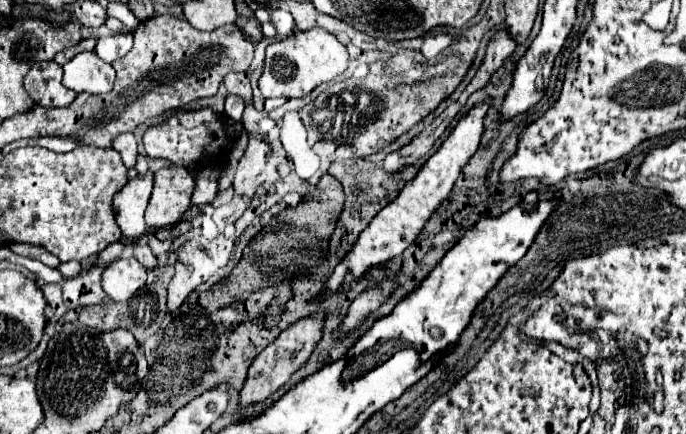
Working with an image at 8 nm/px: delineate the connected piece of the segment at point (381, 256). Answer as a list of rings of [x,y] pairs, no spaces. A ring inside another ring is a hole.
[[[484,100],[480,104],[476,104],[474,108],[468,110],[466,116],[460,118],[460,122],[456,124],[456,128],[450,132],[448,140],[442,142],[442,146],[436,150],[436,154],[432,154],[426,164],[418,170],[418,174],[414,176],[412,182],[408,182],[402,192],[398,194],[398,198],[394,202],[390,202],[386,208],[382,208],[376,218],[370,222],[370,226],[358,236],[354,248],[348,252],[348,256],[336,266],[334,274],[330,276],[326,288],[334,294],[338,292],[342,278],[346,274],[346,270],[350,270],[354,276],[364,274],[368,268],[382,264],[398,254],[402,254],[420,234],[420,230],[424,228],[424,224],[428,222],[428,218],[432,216],[432,212],[440,206],[440,202],[444,198],[448,198],[462,166],[468,162],[468,158],[478,150],[480,146],[480,138],[486,130],[484,126],[484,118],[488,116],[490,110],[490,100]]]

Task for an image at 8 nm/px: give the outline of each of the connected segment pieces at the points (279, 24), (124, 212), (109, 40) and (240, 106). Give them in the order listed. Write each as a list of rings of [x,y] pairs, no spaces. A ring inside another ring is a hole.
[[[276,8],[272,12],[272,24],[274,24],[277,30],[277,36],[280,39],[285,39],[290,36],[292,30],[294,30],[294,26],[296,26],[292,14],[288,10],[284,10],[284,8]]]
[[[148,170],[146,174],[136,174],[114,196],[116,222],[126,238],[140,238],[146,232],[144,210],[152,192],[152,176],[152,170]]]
[[[134,34],[102,36],[97,41],[96,54],[104,62],[114,62],[114,60],[122,58],[124,54],[128,54],[130,48],[132,48],[132,44],[134,44]]]
[[[228,96],[226,98],[226,108],[224,108],[226,116],[230,116],[232,120],[240,122],[242,112],[244,112],[244,100],[240,100],[240,96]]]

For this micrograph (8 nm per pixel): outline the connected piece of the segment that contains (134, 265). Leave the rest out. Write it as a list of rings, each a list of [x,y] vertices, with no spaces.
[[[134,256],[118,258],[104,268],[102,288],[112,300],[124,302],[146,284],[146,276],[148,270],[140,266]]]

